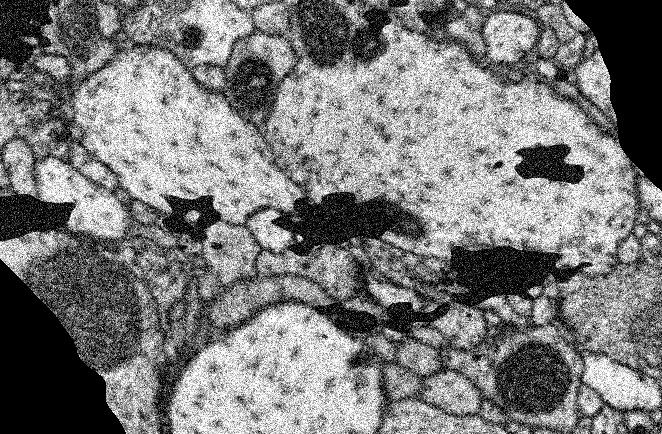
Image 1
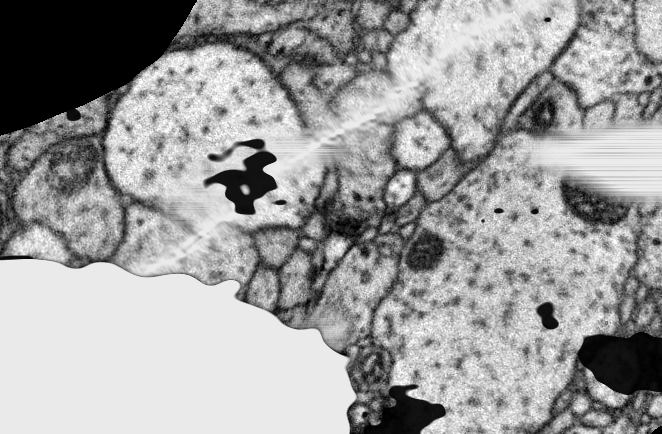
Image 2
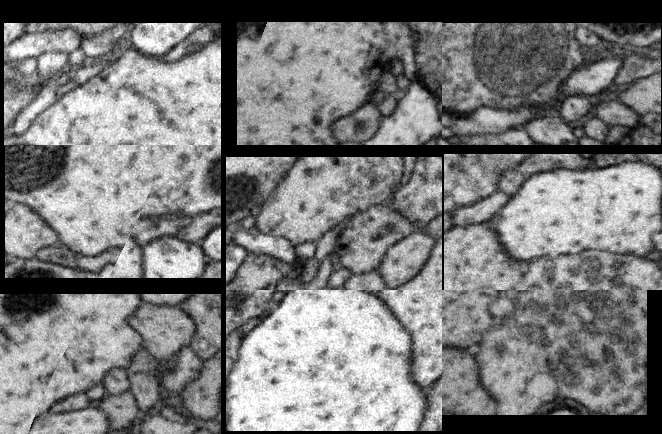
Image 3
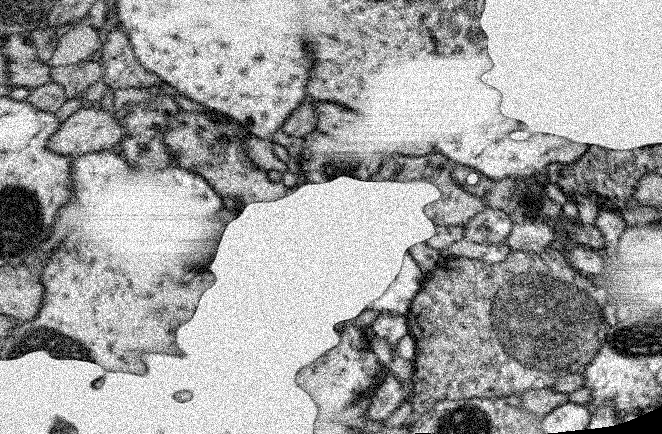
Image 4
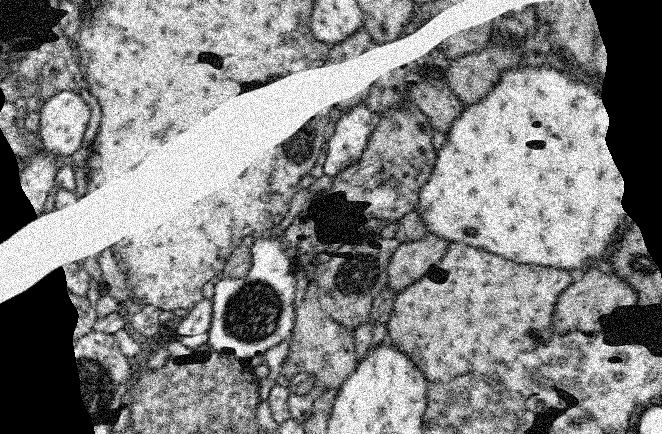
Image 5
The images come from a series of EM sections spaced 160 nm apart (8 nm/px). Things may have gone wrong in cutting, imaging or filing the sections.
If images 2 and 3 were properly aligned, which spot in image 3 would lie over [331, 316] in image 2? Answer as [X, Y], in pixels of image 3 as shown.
[370, 185]

